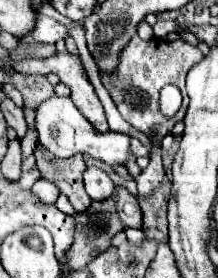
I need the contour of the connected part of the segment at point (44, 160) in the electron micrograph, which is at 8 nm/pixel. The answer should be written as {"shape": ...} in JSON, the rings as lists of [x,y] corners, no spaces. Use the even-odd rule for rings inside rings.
{"shape":[[[36,146],[36,168],[40,170],[42,178],[52,182],[64,196],[68,196],[74,210],[86,210],[90,206],[90,198],[84,192],[82,174],[86,170],[86,162],[82,154],[72,158],[58,158],[50,154],[44,146]]]}

